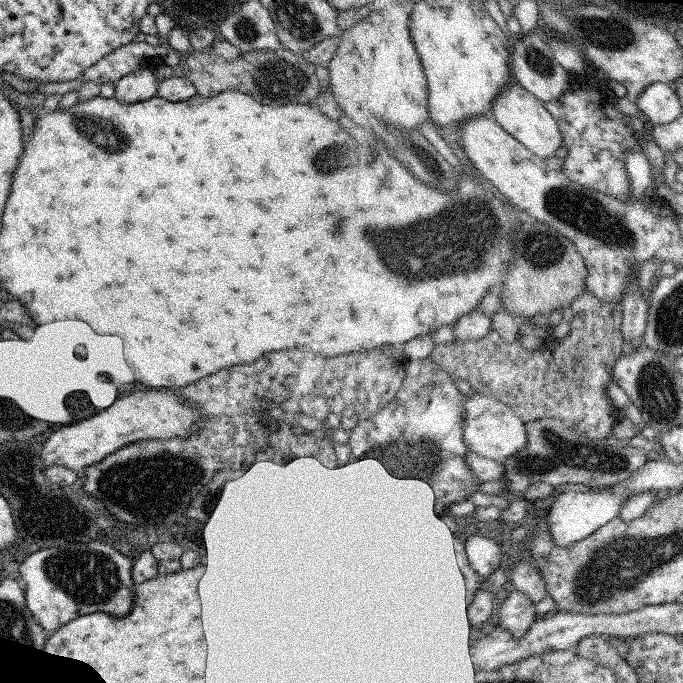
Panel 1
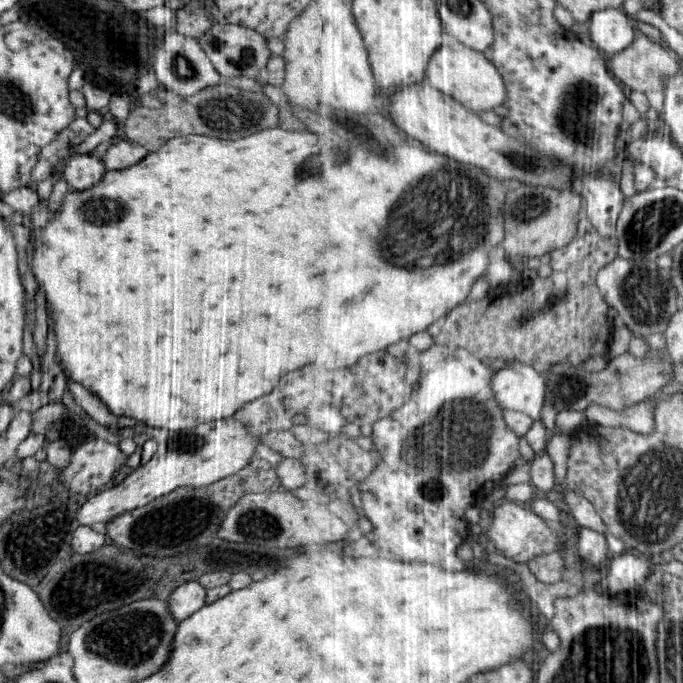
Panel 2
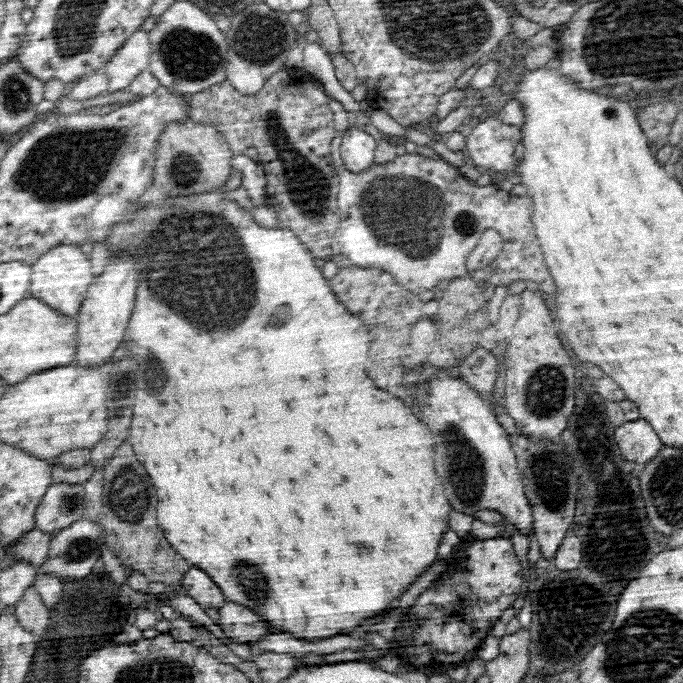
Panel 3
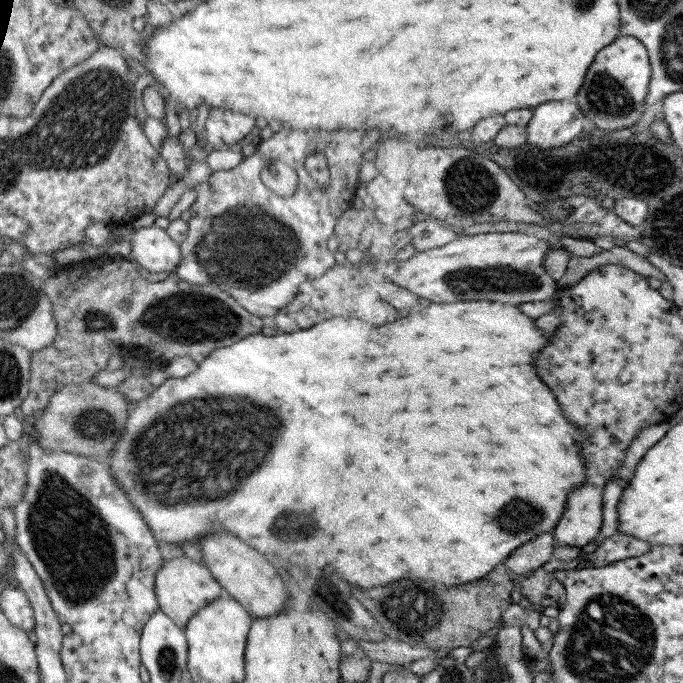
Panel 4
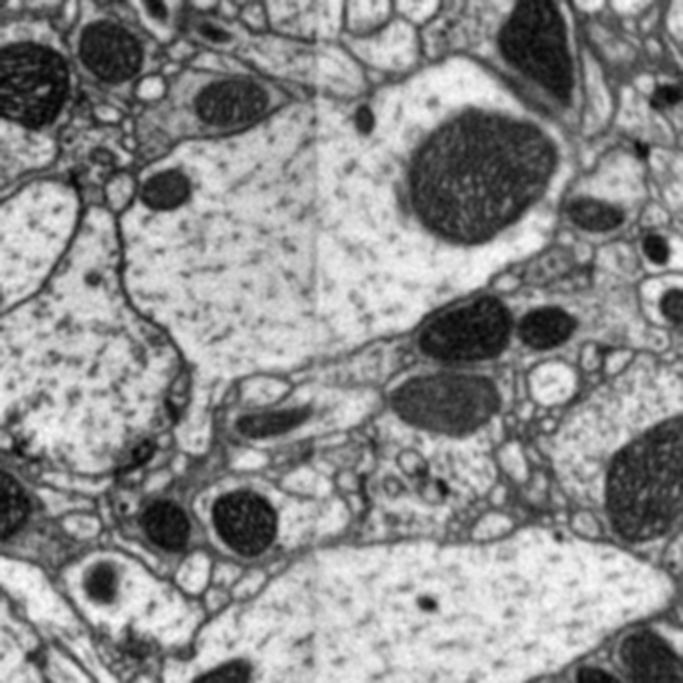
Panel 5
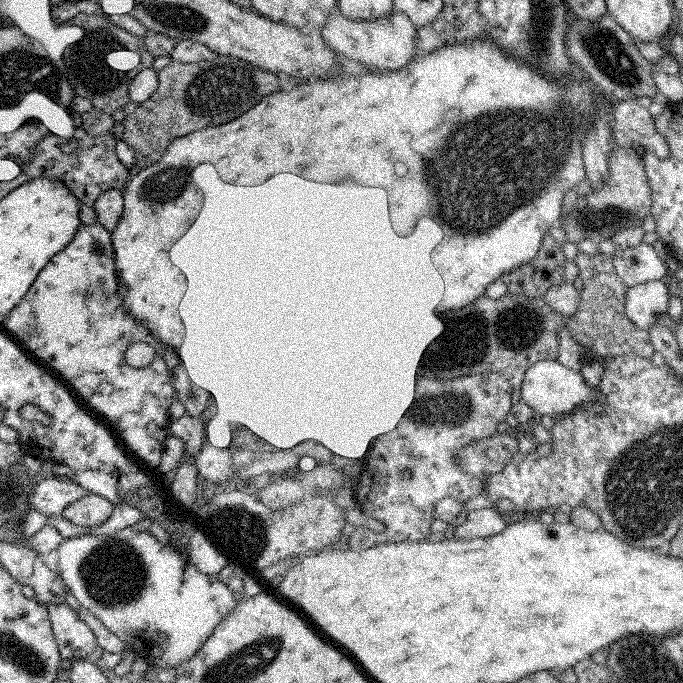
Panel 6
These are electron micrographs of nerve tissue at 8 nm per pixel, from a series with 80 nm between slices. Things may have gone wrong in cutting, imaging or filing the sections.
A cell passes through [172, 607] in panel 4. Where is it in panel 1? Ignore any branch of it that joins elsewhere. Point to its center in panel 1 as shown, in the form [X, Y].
[520, 114]

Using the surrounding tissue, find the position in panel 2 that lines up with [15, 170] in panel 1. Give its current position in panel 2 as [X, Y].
[7, 268]

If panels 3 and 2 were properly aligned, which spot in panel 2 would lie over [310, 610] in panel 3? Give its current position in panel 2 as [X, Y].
[95, 257]

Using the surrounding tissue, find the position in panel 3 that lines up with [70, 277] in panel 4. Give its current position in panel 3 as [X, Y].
[299, 81]

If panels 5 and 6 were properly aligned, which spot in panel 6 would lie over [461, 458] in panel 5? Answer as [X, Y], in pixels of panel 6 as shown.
[457, 465]

